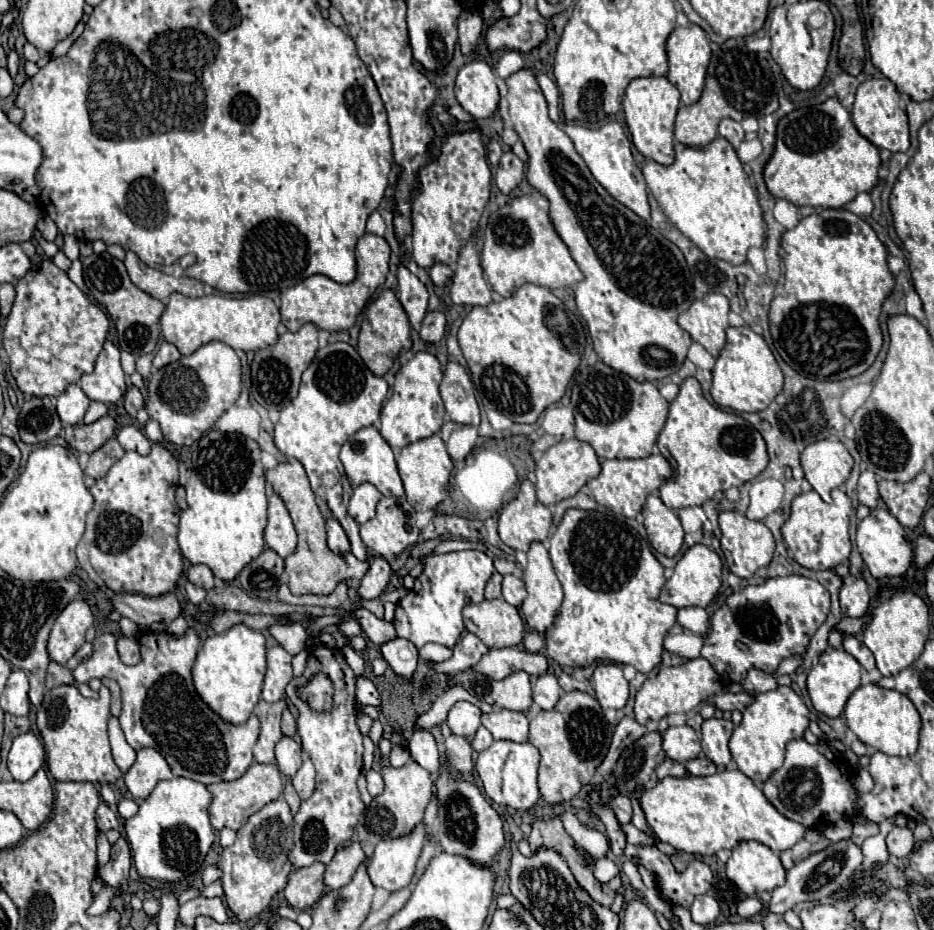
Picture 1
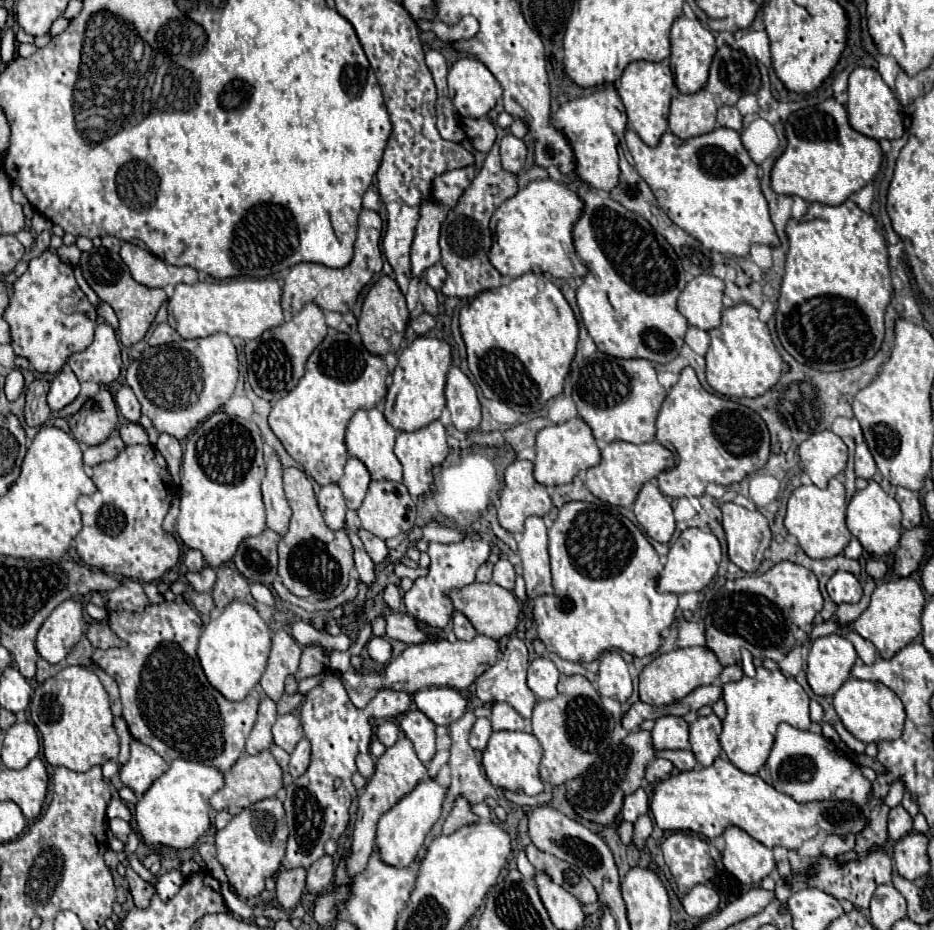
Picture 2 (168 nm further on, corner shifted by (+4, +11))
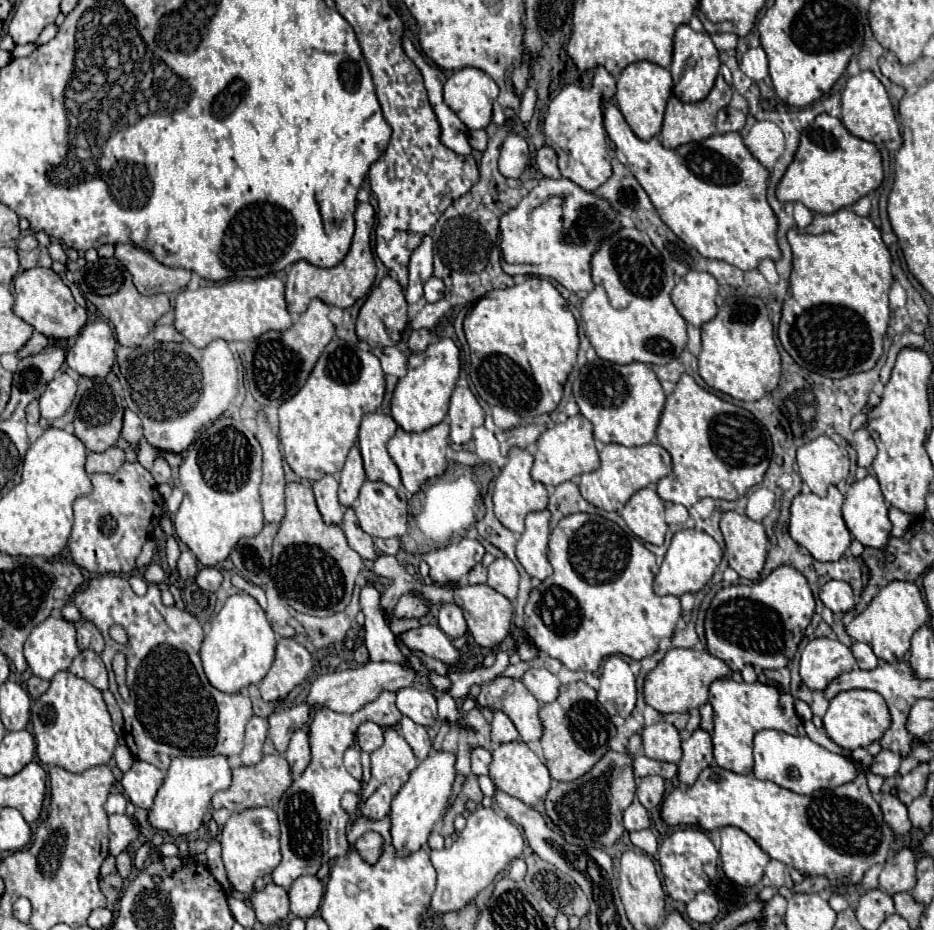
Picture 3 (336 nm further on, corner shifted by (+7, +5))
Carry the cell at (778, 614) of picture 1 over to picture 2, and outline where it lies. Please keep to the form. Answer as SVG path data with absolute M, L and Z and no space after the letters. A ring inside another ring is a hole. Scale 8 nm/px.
M781 561L763 575L747 575L741 579L731 579L719 589L719 593L709 603L709 613L705 617L707 647L717 653L721 665L741 665L741 649L747 649L753 657L773 659L775 663L779 663L793 647L799 647L809 639L813 619L821 611L821 607L823 597L819 591L817 577L797 563Z

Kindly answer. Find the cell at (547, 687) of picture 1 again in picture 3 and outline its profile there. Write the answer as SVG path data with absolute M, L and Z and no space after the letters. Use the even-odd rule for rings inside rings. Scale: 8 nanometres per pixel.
M530 667L524 677L522 677L526 689L544 705L544 703L552 703L556 697L558 697L558 687L560 687L560 681L554 673L550 673L548 669L544 667Z

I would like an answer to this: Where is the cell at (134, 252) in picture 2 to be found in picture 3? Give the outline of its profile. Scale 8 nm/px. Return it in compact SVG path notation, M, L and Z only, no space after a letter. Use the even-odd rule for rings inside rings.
M116 245L116 259L130 271L134 287L142 295L180 291L190 283L192 273L188 269L172 269L158 263L148 251L136 245Z

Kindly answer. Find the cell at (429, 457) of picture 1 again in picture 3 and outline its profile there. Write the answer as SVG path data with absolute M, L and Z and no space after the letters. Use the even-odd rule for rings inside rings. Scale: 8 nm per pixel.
M444 421L422 431L422 433L406 433L402 429L396 431L396 435L388 443L388 453L394 459L396 467L400 469L402 485L406 487L408 493L414 495L422 487L422 483L444 473L444 469L446 469L446 447L448 447L448 423L444 423Z

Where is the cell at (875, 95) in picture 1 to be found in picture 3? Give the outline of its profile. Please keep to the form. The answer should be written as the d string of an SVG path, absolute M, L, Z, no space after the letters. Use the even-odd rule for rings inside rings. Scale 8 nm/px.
M862 71L848 79L842 91L842 123L854 135L870 143L890 143L900 139L900 129L896 123L894 109L890 105L884 85L874 77L872 71Z

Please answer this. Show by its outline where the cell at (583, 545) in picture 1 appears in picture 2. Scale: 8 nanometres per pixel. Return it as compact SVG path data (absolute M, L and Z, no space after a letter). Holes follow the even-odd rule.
M571 501L571 505L559 509L559 515L549 529L549 555L553 593L539 595L533 601L535 629L547 651L567 661L591 663L603 651L611 649L645 657L661 647L663 629L677 617L677 595L657 593L657 577L663 571L663 565L647 537L627 517L609 505Z

